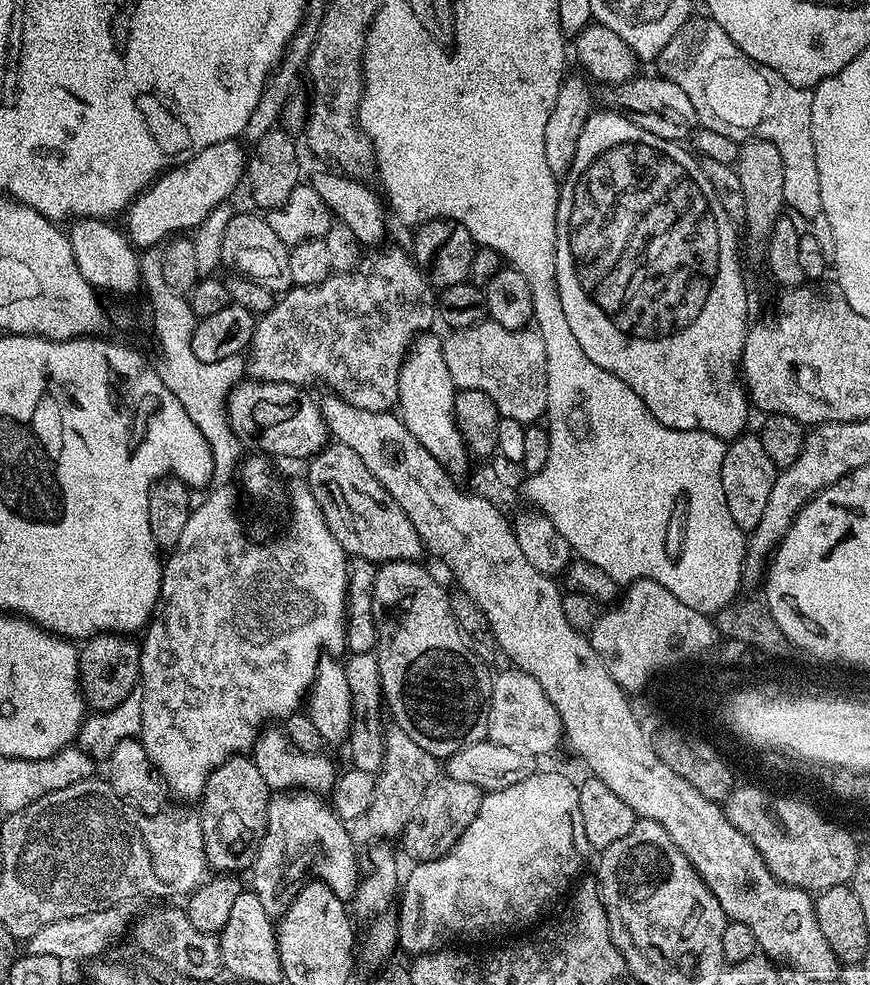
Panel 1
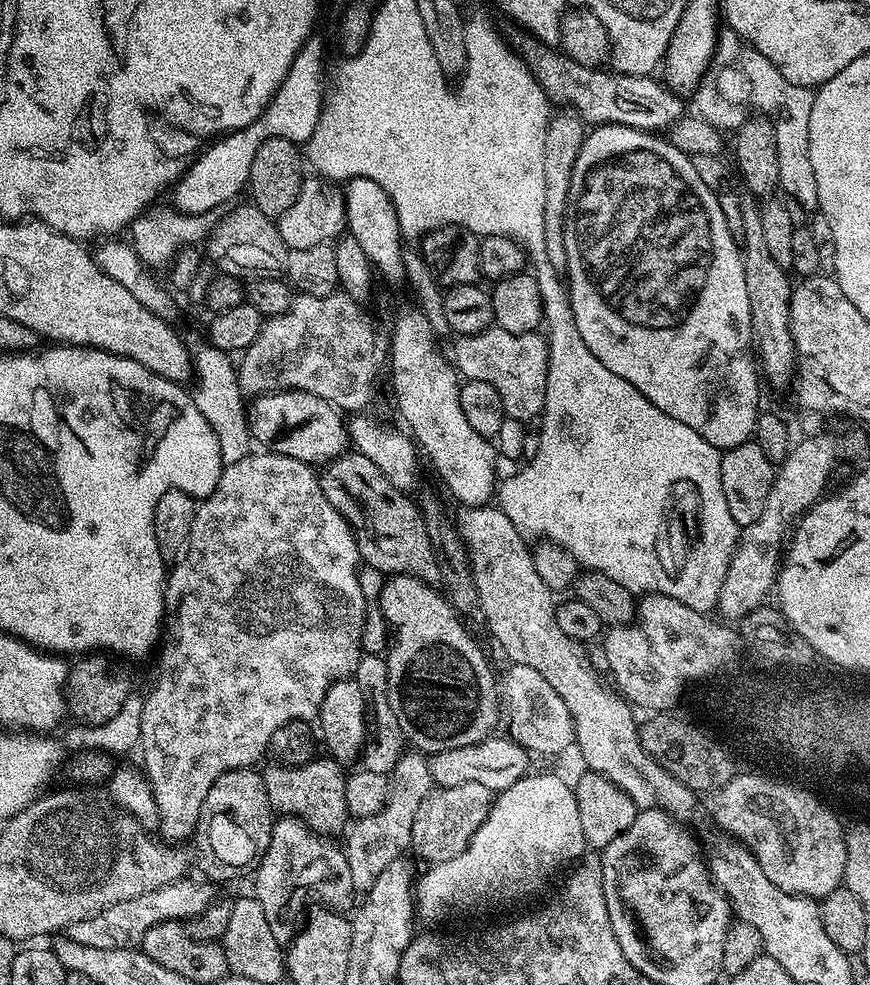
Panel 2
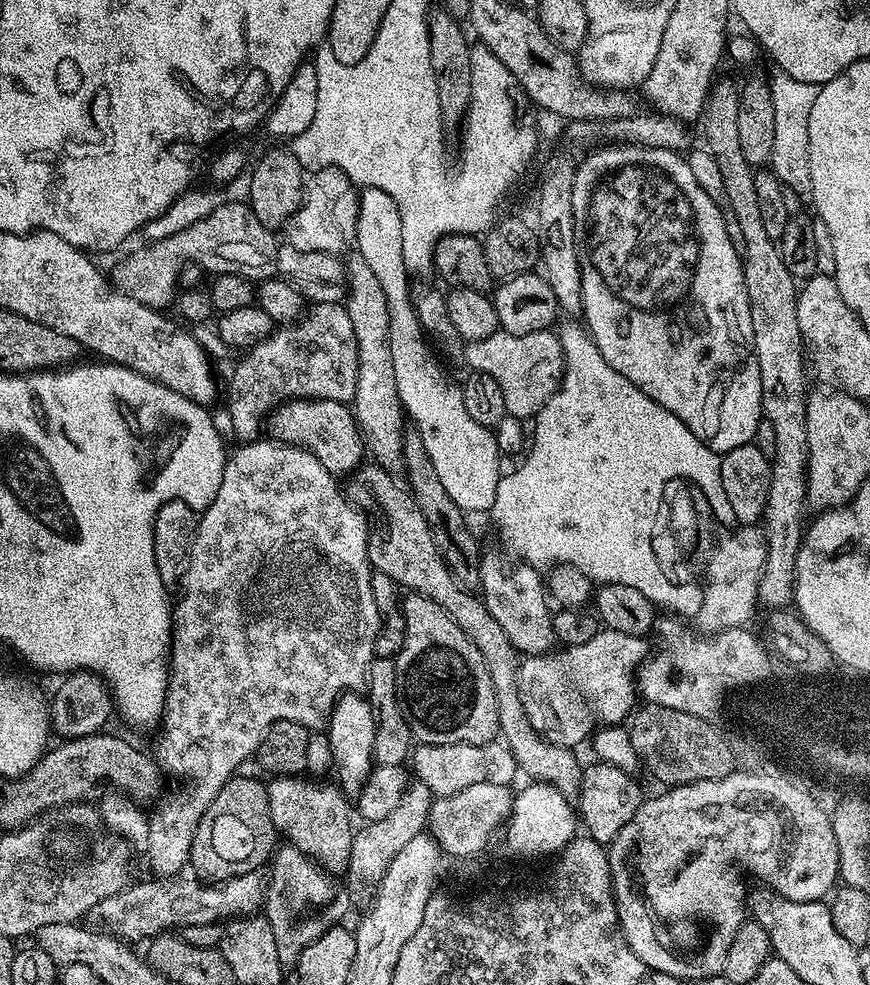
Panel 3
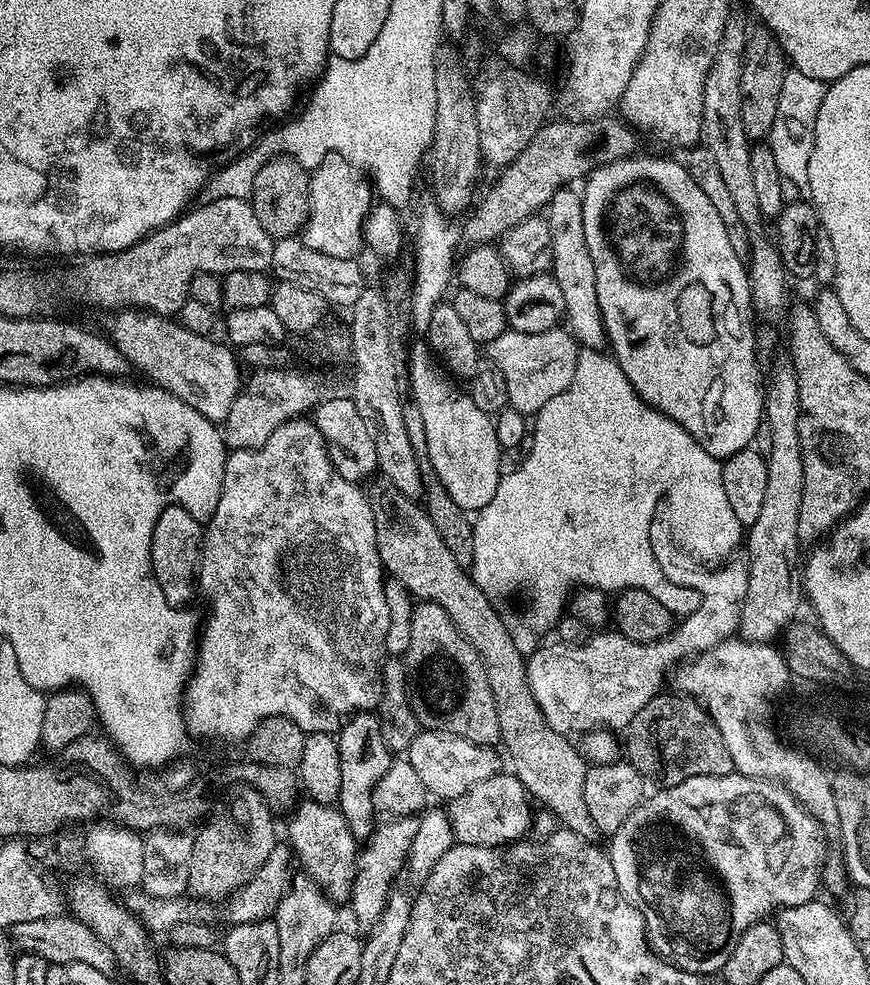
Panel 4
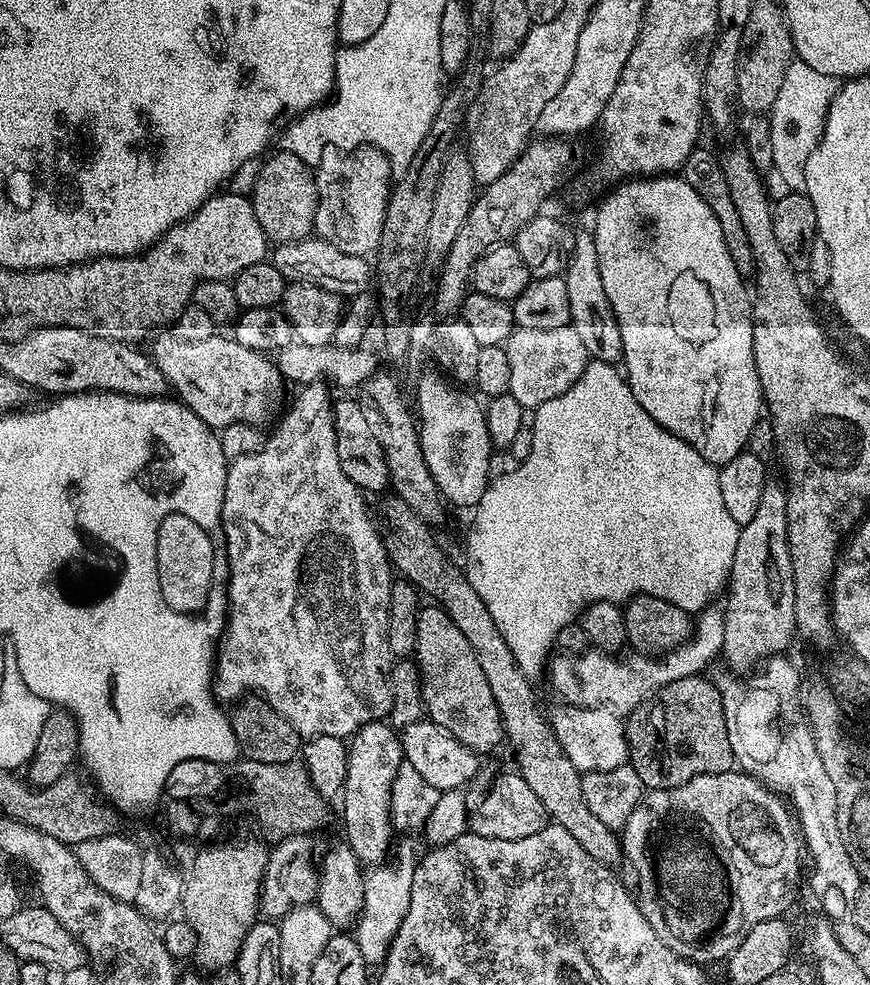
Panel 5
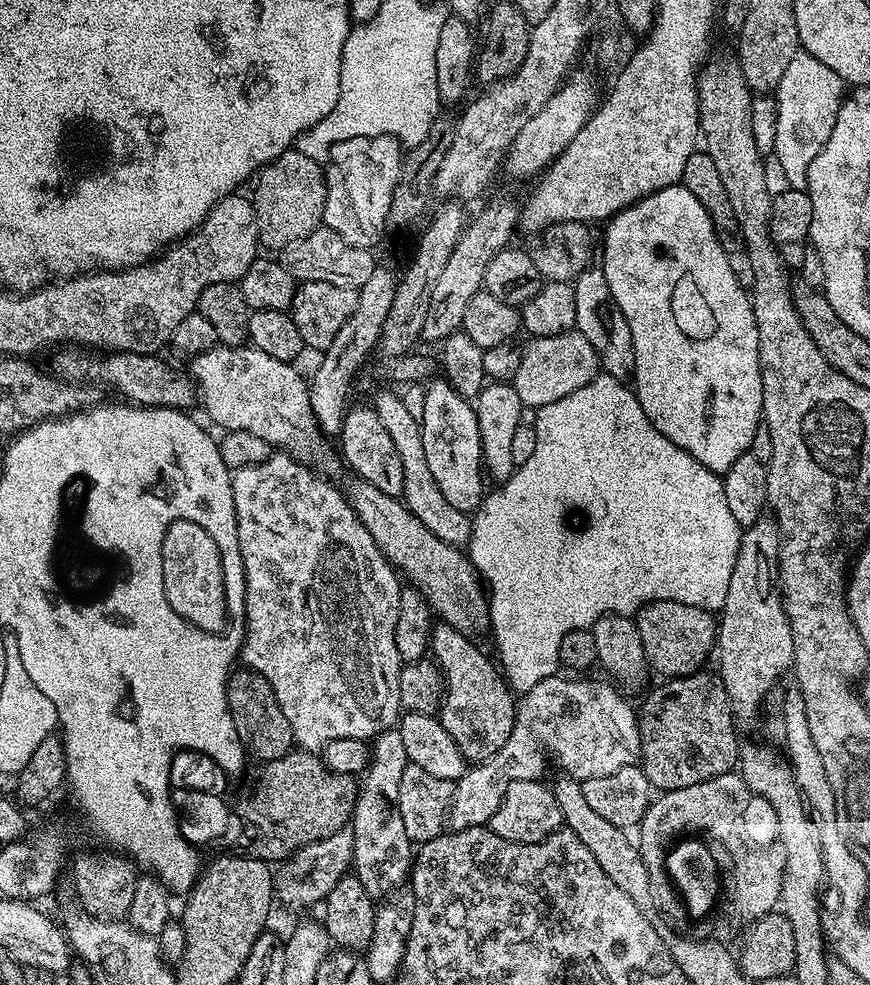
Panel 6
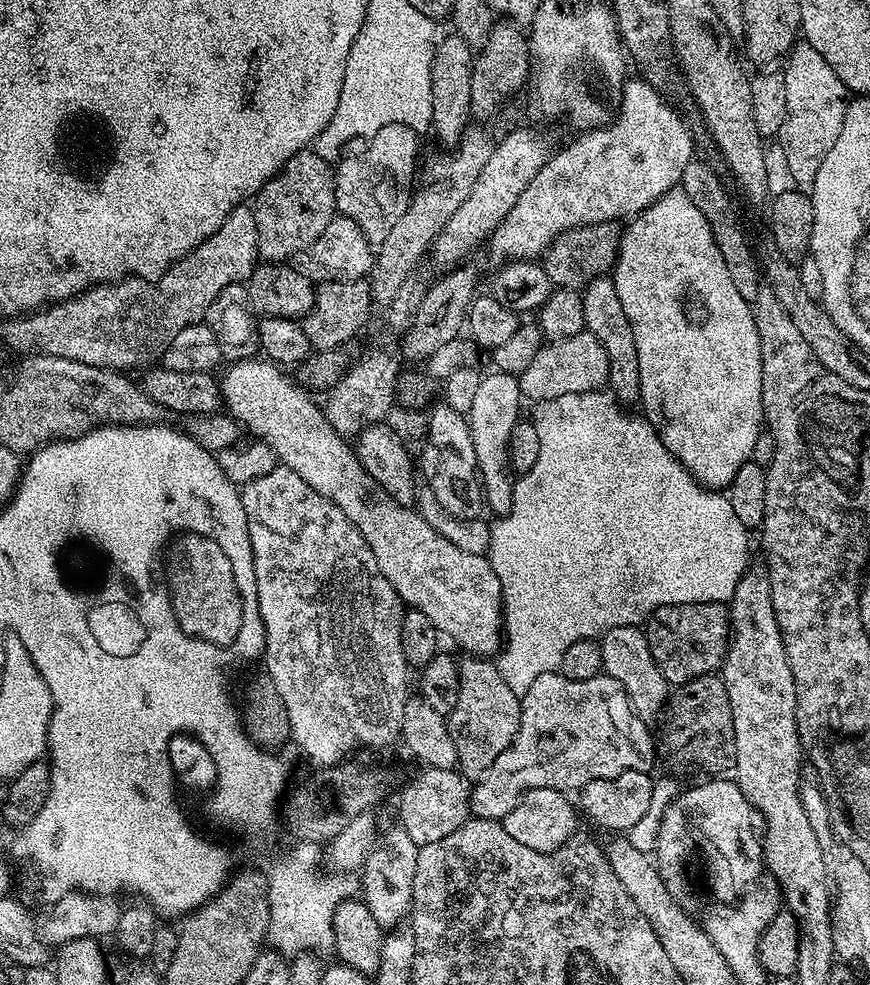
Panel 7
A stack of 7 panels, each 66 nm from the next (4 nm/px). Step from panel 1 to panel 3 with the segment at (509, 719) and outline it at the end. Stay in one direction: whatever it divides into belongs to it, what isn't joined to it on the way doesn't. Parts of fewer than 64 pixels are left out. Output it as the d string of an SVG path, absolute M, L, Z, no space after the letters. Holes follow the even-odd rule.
M604 628L582 646L561 647L543 656L524 656L520 661L518 690L530 726L551 744L575 749L576 744L584 739L585 743L590 736L584 721L588 704L601 725L623 725L637 707L638 666L650 655L648 642L643 636Z

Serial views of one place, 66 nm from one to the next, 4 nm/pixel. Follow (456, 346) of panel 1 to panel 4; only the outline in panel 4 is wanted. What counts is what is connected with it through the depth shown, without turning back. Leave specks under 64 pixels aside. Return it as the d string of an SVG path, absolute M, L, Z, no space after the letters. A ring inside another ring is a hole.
M560 326L538 334L509 330L494 338L494 342L486 348L492 359L489 361L500 371L506 382L509 405L525 414L540 412L542 406L550 402L550 398L558 398L558 394L570 386L570 378L574 378L574 366L578 366L580 350L575 336Z

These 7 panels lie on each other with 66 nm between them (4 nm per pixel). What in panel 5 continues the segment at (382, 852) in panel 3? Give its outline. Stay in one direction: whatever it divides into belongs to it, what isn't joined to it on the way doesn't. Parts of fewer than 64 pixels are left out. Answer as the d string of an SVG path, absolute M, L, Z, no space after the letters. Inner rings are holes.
M399 844L395 845L390 858L373 867L364 877L362 910L354 925L354 935L358 950L362 950L362 958L369 966L383 965L388 956L388 948L398 934L398 926L402 926L402 918L406 918L406 910L410 910L410 890L418 856L412 853L410 845Z

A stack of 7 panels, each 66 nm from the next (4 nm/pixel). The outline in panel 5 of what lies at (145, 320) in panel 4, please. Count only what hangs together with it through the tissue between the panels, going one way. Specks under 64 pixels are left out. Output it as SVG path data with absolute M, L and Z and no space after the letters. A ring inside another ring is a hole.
M164 330L151 337L150 359L158 370L162 370L169 389L180 403L194 410L206 426L213 430L231 424L264 426L276 411L281 411L285 403L286 381L275 363L264 357L263 353L246 350L246 346L237 340L224 336L215 334L201 341L184 341L177 339L175 331Z

